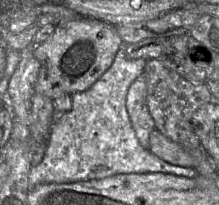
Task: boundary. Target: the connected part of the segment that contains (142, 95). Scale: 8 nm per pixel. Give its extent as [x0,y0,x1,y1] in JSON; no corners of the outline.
[126,74,155,150]

